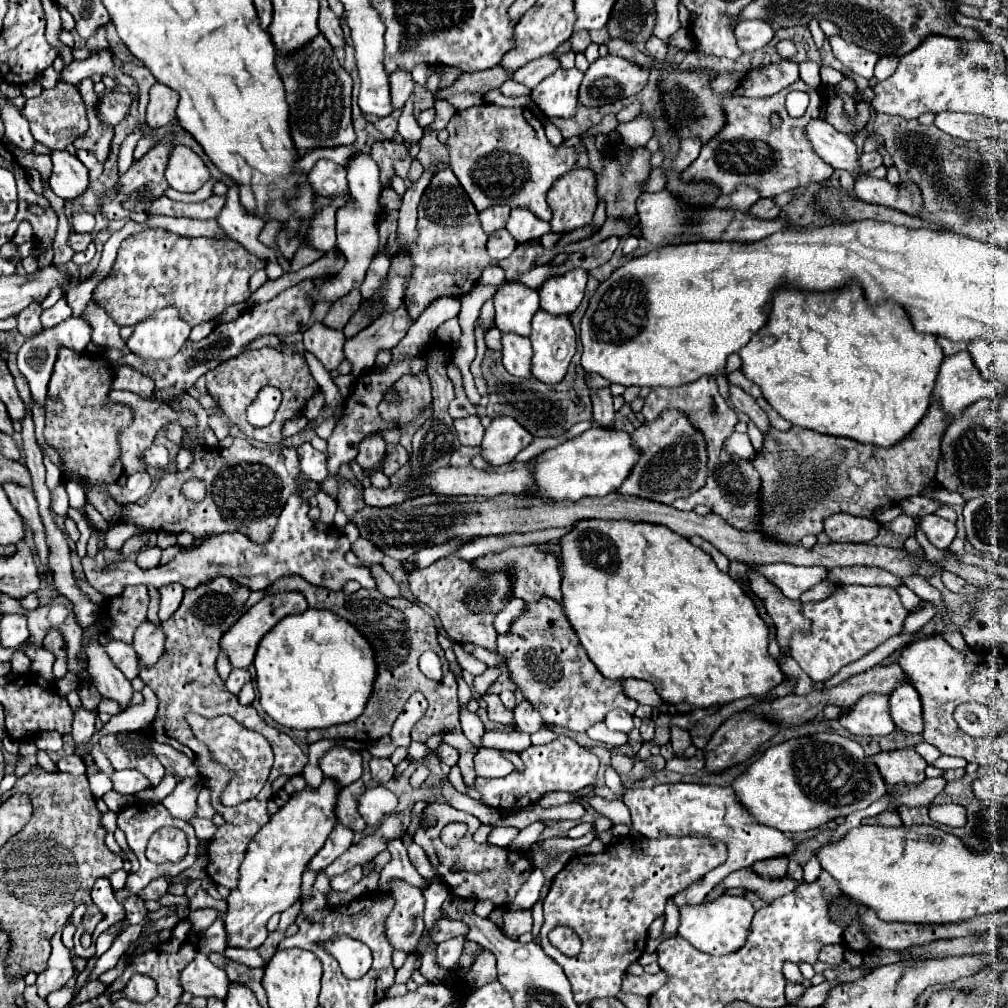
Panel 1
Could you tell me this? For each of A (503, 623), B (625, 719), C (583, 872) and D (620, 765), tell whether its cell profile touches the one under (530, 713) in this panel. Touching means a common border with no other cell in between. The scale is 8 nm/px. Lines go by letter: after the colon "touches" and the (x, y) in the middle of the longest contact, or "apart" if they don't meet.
A: apart
B: apart
C: apart
D: apart

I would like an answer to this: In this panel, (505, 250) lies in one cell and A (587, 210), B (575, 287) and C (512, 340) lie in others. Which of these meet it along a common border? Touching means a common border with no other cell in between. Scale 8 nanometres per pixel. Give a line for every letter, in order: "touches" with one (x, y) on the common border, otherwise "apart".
A: apart
B: apart
C: apart

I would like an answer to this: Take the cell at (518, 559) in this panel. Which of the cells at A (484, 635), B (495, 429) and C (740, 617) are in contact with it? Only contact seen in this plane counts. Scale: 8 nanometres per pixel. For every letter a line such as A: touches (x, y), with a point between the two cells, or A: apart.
A: touches (512, 588)
B: apart
C: touches (560, 582)

